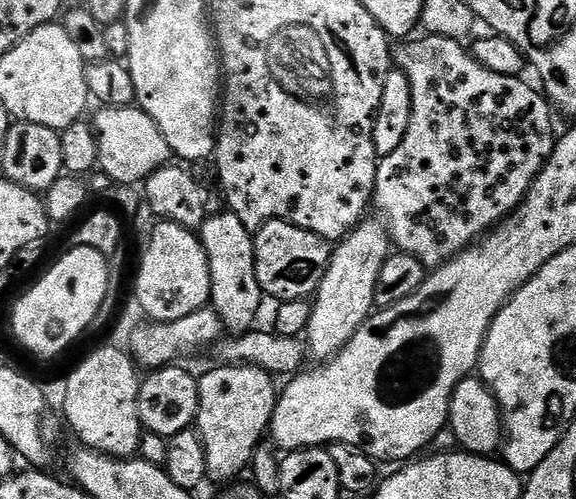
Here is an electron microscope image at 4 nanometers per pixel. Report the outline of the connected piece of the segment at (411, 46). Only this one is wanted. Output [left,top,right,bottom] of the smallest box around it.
[373,36,557,268]

